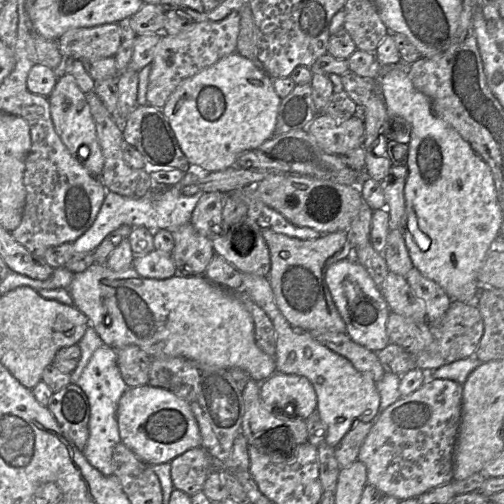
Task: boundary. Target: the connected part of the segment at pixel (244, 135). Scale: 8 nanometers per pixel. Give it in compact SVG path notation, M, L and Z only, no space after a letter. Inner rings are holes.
M237 51L183 80L169 96L162 112L189 163L209 172L223 171L235 166L240 154L256 149L270 139L275 132L282 100L273 81L257 62Z

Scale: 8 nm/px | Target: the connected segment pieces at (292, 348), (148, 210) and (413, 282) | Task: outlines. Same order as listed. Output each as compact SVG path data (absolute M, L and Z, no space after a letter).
M243 273L241 289L273 323L276 372L304 376L312 383L317 397L317 412L327 427L326 444L335 448L357 423L373 423L380 413L380 394L372 376L358 371L347 358L316 341L309 332L293 328L276 305L268 277Z
M186 172L183 179L176 185L155 190L146 196L133 199L107 190L105 199L92 226L73 244L75 253L94 252L102 241L114 230L122 225L145 227L154 235L158 230L165 229L174 232L181 226L189 223L192 213L200 201L203 192L193 196L185 196L182 191L186 186L195 185L202 177Z
M415 267L406 275L406 280L415 296L424 306L426 321L438 321L449 309L453 300L433 280L423 276Z

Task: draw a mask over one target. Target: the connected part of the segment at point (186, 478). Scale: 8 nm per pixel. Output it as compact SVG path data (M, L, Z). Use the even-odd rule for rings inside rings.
M199 446L175 457L170 465L174 489L192 496L202 491L208 475L214 471L214 458Z

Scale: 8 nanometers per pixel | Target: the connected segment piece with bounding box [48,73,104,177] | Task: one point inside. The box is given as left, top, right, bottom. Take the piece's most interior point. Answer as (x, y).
(70, 112)

